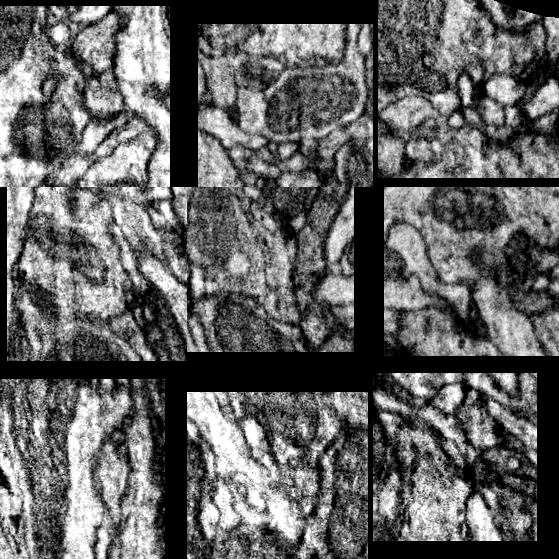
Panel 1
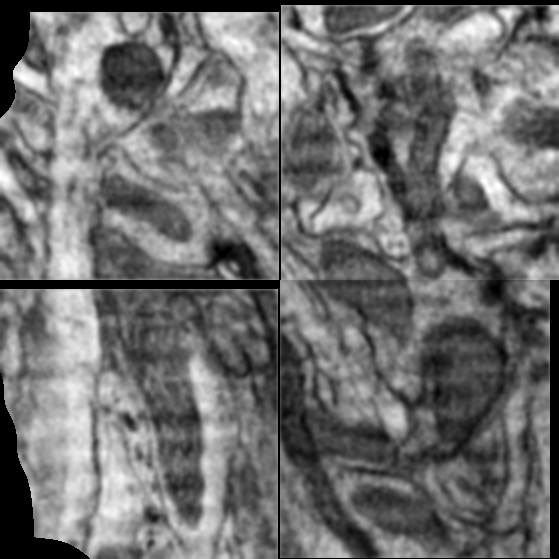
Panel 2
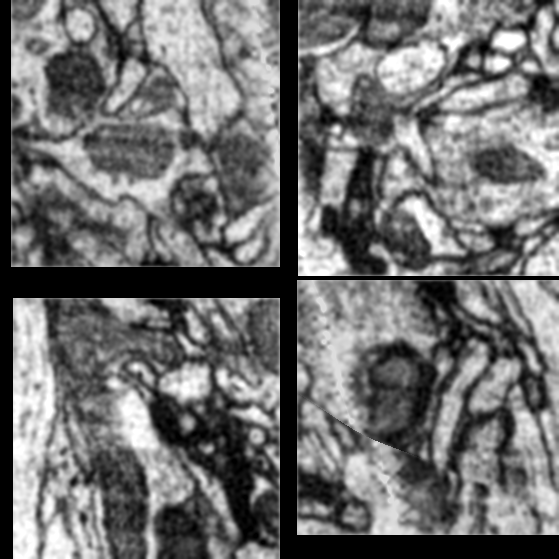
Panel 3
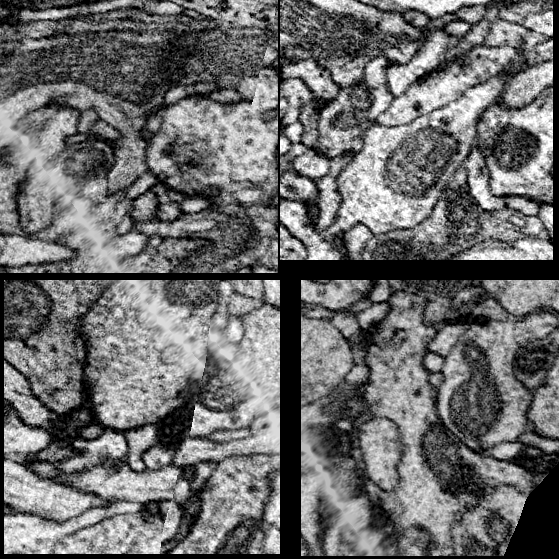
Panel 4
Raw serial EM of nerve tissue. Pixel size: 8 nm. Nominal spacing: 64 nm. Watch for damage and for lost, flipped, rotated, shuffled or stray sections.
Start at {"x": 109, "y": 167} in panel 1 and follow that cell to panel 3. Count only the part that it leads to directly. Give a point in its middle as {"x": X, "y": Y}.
{"x": 116, "y": 158}

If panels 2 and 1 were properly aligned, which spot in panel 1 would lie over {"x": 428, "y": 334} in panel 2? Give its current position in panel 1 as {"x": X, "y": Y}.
{"x": 331, "y": 448}

